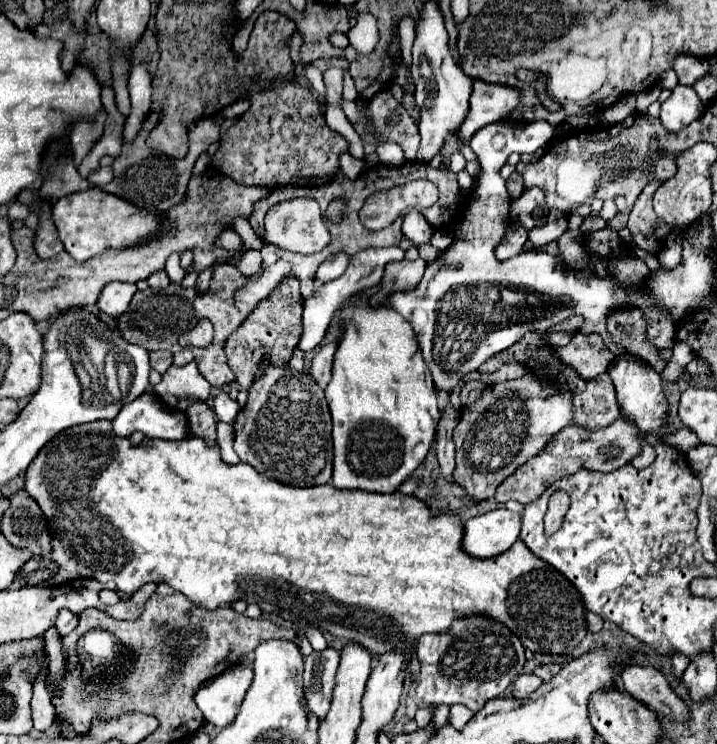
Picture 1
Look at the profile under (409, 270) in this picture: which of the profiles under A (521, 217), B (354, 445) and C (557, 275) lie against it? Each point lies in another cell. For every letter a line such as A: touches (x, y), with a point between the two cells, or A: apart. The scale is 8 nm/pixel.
A: apart
B: touches (369, 298)
C: touches (407, 288)

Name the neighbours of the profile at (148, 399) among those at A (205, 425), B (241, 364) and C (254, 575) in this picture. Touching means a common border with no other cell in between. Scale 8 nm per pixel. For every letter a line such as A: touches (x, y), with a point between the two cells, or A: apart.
A: touches (187, 424)
B: apart
C: touches (166, 439)

